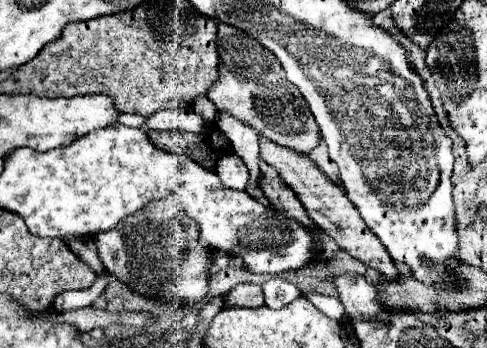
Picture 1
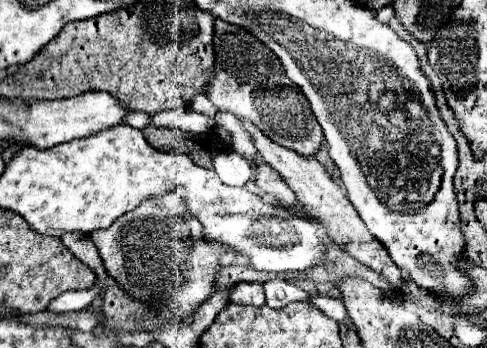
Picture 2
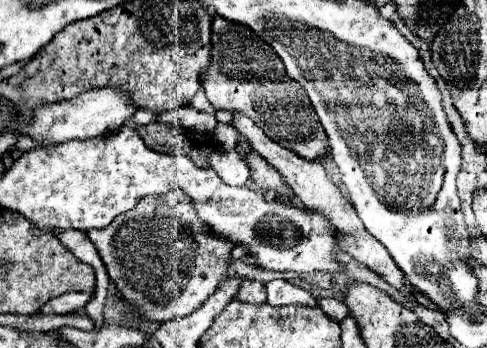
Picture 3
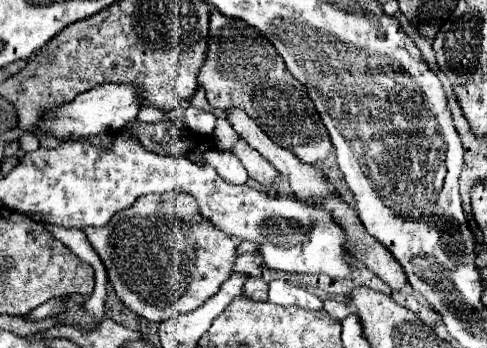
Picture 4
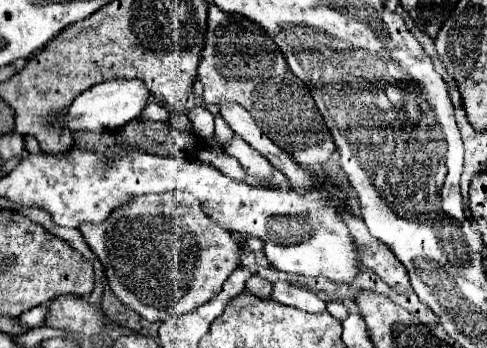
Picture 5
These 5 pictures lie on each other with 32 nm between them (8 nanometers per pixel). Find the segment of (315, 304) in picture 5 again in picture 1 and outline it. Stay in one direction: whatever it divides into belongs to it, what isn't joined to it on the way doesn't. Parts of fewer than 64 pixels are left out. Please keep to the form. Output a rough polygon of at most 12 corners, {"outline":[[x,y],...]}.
{"outline":[[282,278],[264,282],[266,306],[281,309],[302,294]]}

